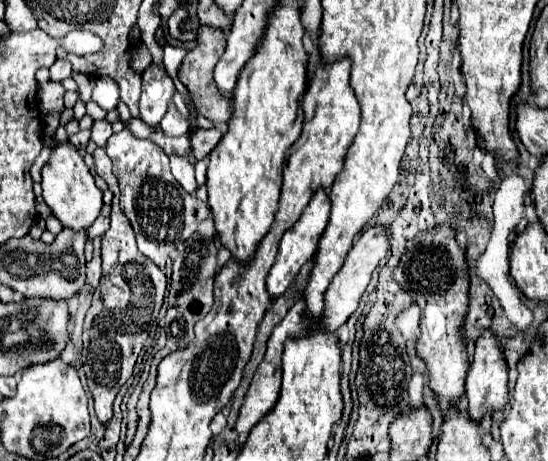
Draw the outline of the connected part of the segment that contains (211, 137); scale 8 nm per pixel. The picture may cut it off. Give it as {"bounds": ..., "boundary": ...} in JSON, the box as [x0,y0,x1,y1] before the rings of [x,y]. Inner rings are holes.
{"bounds":[191,128,221,160],"boundary":[[[195,128],[195,132],[191,134],[191,148],[193,148],[193,156],[197,160],[203,160],[215,146],[217,142],[221,140],[221,132],[217,128],[211,128],[211,130],[201,130],[201,128]]]}

